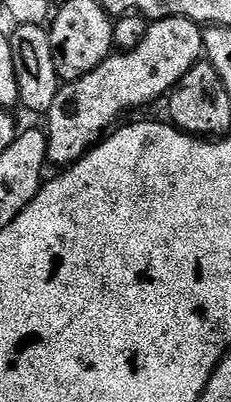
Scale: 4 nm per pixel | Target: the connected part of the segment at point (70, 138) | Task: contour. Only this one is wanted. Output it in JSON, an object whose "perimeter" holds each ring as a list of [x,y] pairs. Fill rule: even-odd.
{"perimeter":[[[185,17],[154,20],[137,49],[113,53],[104,63],[97,65],[97,69],[79,79],[64,82],[53,105],[49,105],[45,112],[48,164],[55,169],[70,167],[88,155],[92,147],[103,142],[122,115],[170,96],[181,77],[185,77],[185,73],[204,58],[203,33],[204,28],[200,24]]]}

